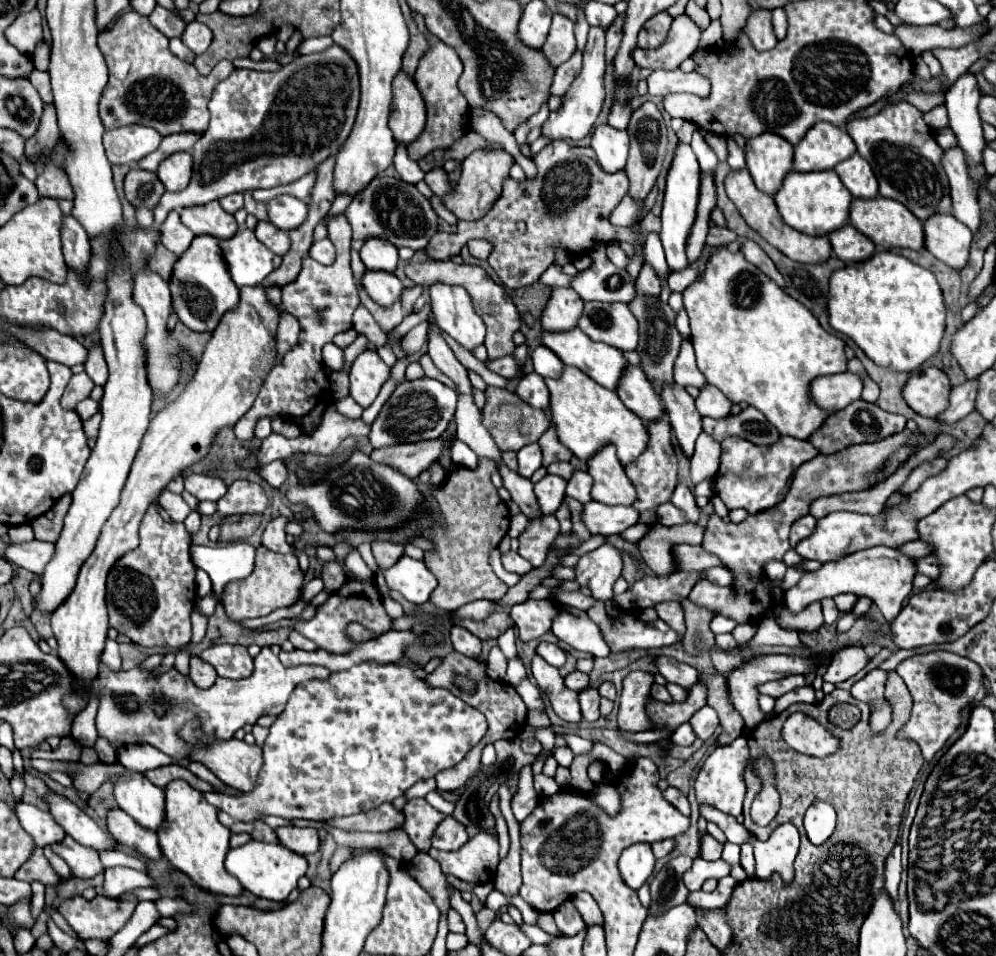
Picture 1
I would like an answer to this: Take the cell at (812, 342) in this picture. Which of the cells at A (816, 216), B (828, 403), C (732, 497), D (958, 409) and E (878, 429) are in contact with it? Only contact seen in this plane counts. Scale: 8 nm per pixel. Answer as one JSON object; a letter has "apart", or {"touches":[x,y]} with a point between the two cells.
{"A":"apart","B":{"touches":[811,393]},"C":{"touches":[795,437]},"D":"apart","E":{"touches":[820,426]}}

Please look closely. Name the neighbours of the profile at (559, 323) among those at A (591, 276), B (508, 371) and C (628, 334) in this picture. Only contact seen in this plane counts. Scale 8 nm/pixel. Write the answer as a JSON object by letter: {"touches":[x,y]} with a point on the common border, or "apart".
{"A":{"touches":[577,294]},"B":"apart","C":{"touches":[581,313]}}

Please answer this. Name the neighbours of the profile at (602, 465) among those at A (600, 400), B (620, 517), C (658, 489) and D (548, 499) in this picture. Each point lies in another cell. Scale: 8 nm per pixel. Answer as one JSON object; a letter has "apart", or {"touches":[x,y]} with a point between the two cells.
{"A":{"touches":[602,449]},"B":{"touches":[611,505]},"C":{"touches":[631,484]},"D":"apart"}

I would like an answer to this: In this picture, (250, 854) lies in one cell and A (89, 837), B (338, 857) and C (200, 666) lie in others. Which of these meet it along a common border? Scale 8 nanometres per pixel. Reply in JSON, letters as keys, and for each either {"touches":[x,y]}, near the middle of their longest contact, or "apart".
{"A":"apart","B":"apart","C":"apart"}

